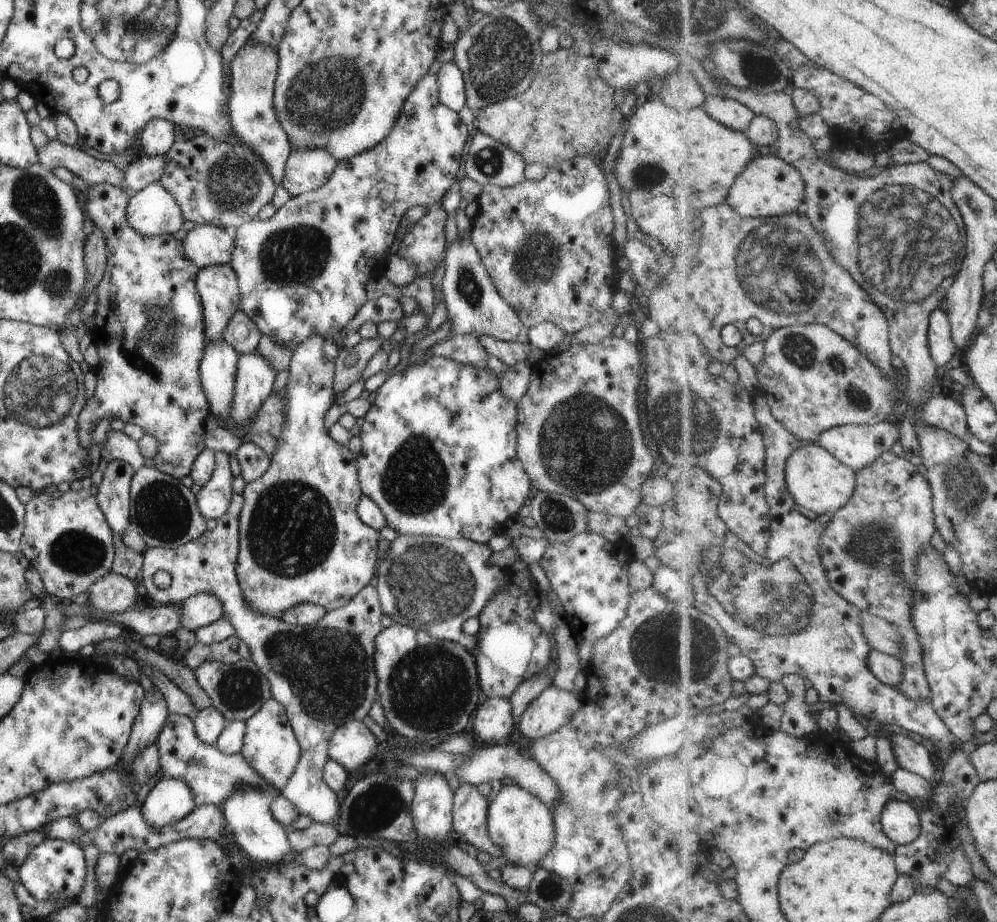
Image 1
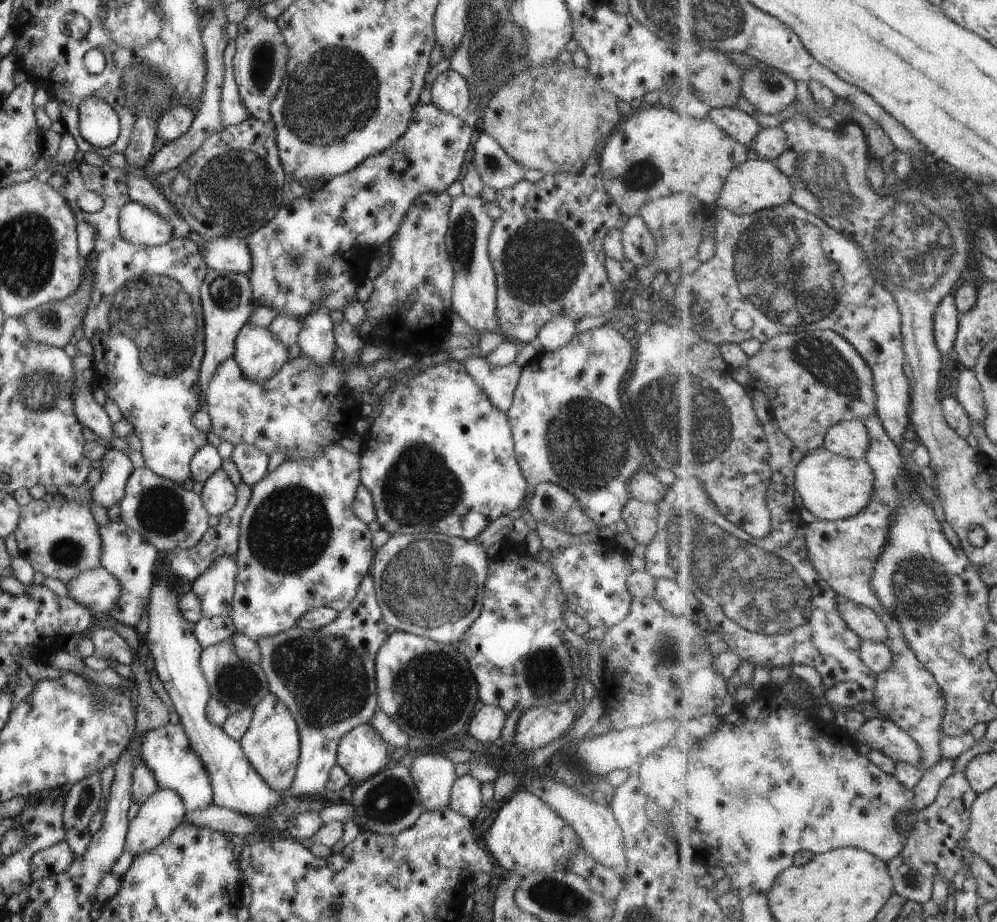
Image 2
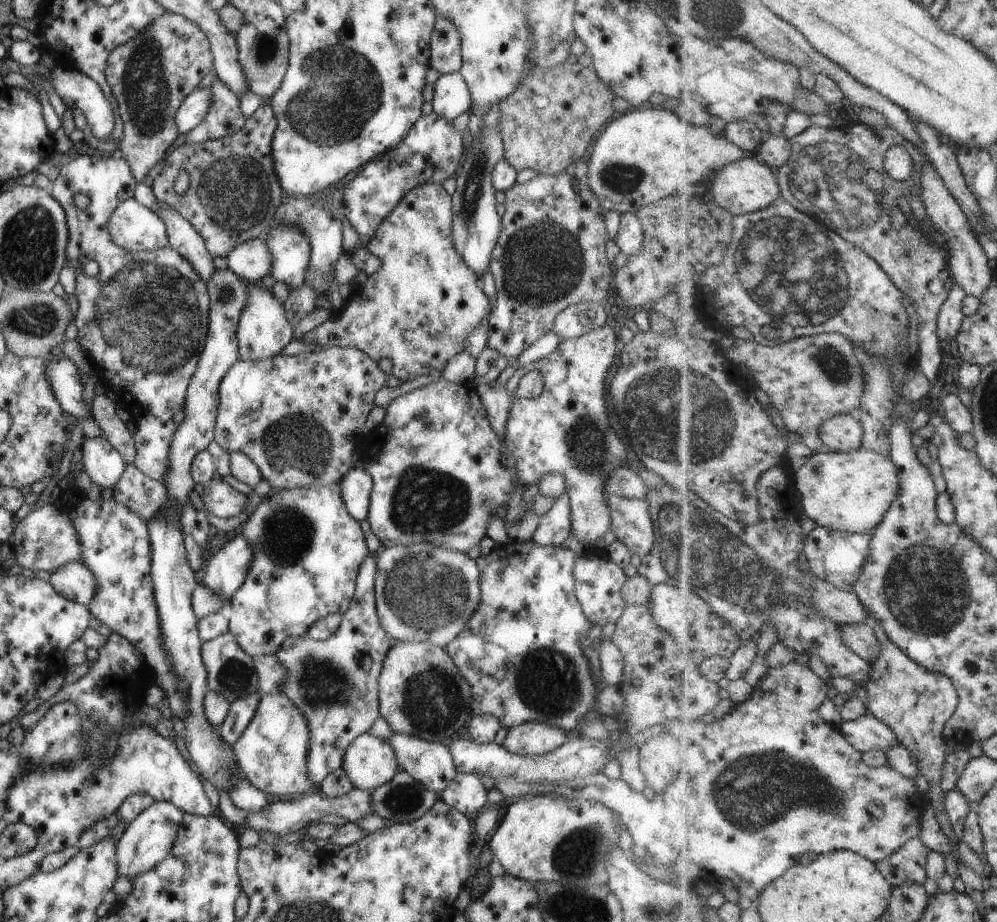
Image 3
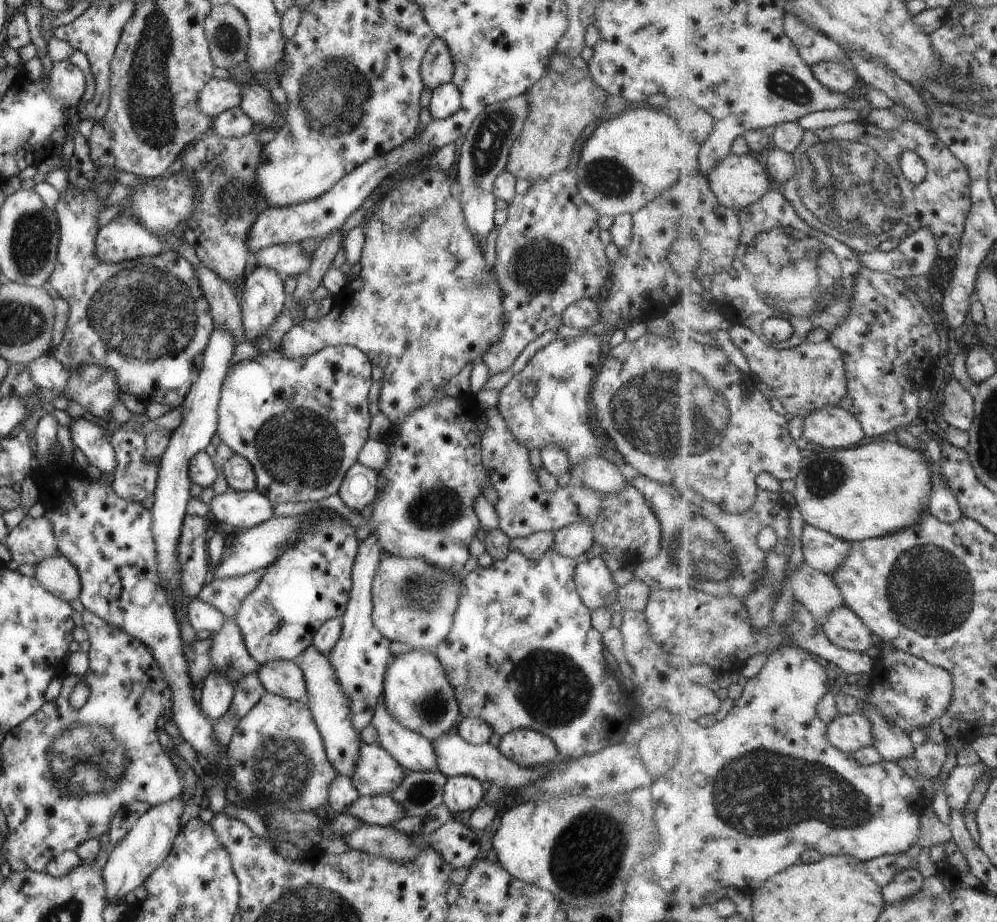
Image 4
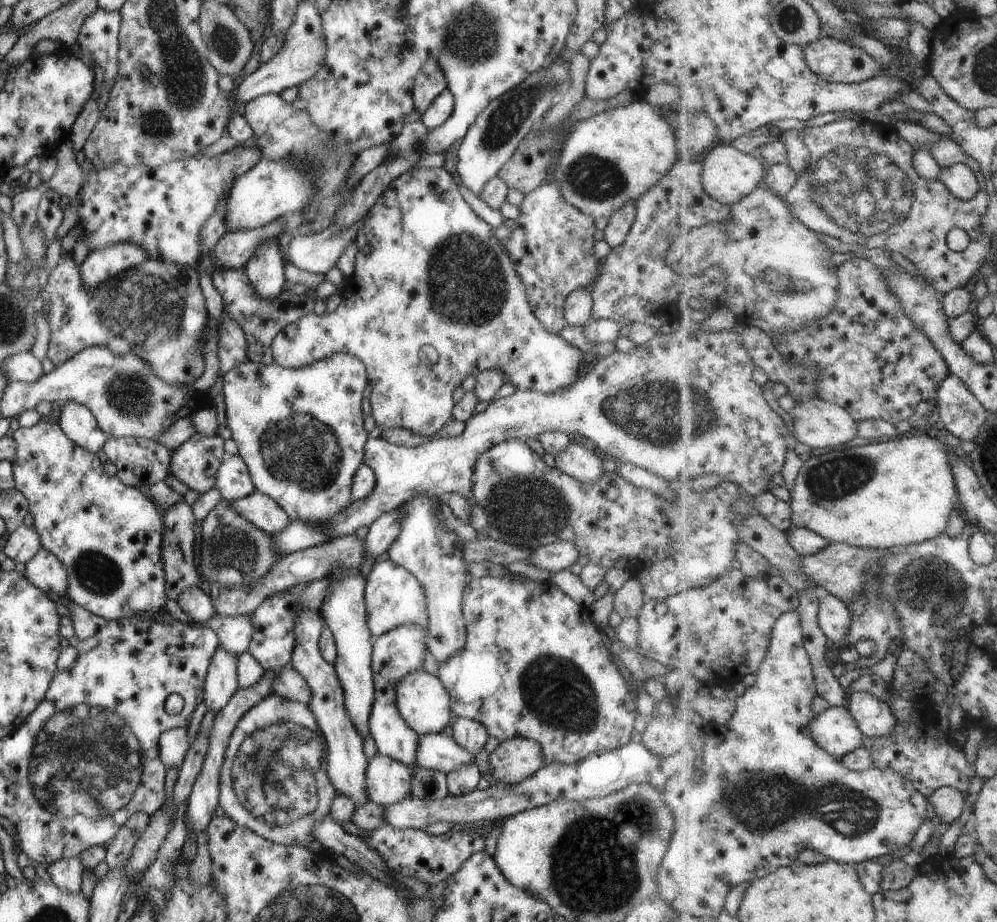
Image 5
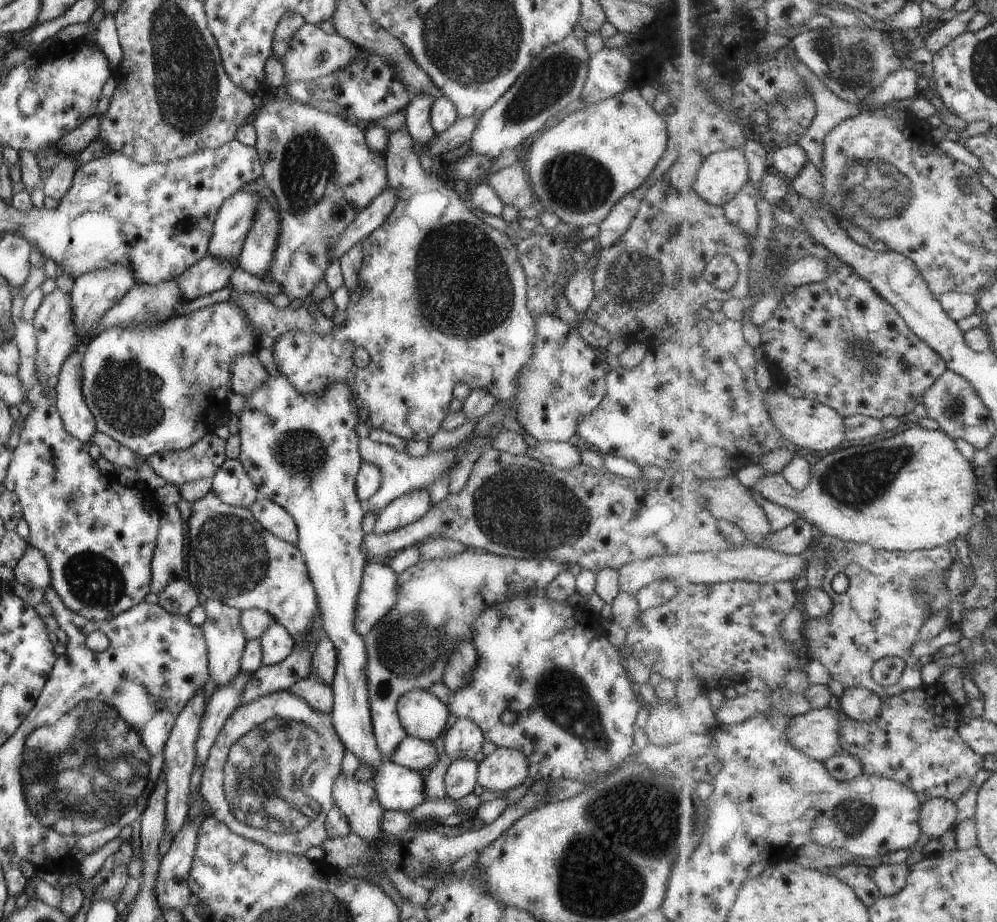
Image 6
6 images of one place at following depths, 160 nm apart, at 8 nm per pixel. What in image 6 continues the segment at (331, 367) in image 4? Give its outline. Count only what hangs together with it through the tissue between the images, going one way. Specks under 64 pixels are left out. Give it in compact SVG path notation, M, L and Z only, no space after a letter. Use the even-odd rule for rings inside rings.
M283 374L270 377L249 396L244 397L247 406L237 416L240 438L239 462L247 476L256 486L259 496L271 499L271 502L283 507L295 520L297 529L296 547L300 550L307 574L313 585L317 611L320 612L322 632L329 637L336 652L334 677L331 681L332 727L344 750L357 756L361 763L377 771L385 760L378 751L373 731L369 701L367 698L365 672L365 643L362 636L353 628L356 596L362 581L362 570L366 565L366 556L361 543L363 503L354 491L354 480L362 458L359 454L355 426L359 423L353 392L346 383L332 383L319 393L301 394Z

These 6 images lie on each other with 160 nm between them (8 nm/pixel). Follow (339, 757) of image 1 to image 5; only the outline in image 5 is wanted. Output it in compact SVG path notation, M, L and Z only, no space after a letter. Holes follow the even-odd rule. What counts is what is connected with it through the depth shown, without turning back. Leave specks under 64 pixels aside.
M379 754L373 755L367 762L364 775L369 801L388 807L408 796L413 767Z

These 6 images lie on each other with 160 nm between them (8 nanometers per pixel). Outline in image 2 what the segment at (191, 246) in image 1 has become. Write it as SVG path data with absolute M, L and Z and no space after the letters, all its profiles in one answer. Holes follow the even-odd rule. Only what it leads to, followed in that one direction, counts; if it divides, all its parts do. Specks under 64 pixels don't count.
M219 236L199 244L199 256L208 270L230 271L247 275L251 268L251 254L245 240Z

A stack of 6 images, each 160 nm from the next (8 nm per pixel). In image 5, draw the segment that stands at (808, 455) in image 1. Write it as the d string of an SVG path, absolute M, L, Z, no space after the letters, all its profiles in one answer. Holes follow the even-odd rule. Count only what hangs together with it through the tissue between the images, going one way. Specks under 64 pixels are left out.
M928 431L919 436L903 434L887 442L810 456L796 477L789 504L792 524L814 530L830 543L847 543L866 549L895 550L939 538L946 532L951 515L961 508L960 494L952 471L954 455Z

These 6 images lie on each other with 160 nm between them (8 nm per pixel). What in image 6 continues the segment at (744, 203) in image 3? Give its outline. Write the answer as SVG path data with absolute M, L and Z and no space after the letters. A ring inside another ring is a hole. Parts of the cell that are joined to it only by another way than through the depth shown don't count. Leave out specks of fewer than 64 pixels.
M739 149L713 153L704 159L694 190L709 204L723 207L749 181L749 164Z

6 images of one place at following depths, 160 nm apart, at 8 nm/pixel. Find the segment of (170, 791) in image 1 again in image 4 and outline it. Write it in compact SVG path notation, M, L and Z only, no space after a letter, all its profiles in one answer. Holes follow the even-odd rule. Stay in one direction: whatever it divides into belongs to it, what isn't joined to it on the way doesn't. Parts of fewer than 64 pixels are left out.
M179 797L167 802L149 807L131 827L131 830L114 846L110 847L108 860L100 873L104 882L104 897L106 901L123 900L129 890L133 891L159 866L169 854L172 840L179 832L181 812L184 802Z

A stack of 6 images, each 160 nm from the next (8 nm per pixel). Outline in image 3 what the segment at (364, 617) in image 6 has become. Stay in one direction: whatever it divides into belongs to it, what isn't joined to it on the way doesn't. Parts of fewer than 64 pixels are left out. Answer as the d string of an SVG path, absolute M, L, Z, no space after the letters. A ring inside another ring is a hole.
M419 542L416 544L388 544L384 545L375 554L375 575L374 575L374 602L375 609L377 612L377 619L379 620L379 625L381 629L390 638L394 638L396 641L400 642L427 642L429 645L439 646L439 648L445 648L449 642L461 630L463 626L467 624L469 616L477 610L477 604L479 604L479 568L477 567L477 562L469 558L465 552L459 552L459 550L451 550L447 546L436 546L433 542Z

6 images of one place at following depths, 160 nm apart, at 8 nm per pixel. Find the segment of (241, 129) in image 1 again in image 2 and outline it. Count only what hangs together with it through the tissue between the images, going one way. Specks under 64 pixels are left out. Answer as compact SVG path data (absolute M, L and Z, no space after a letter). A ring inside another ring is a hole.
M257 7L251 8L247 17L237 24L237 37L234 40L233 78L245 112L249 118L259 122L272 122L269 113L270 103L281 86L287 59L287 46L283 36L275 24L275 19L263 18Z

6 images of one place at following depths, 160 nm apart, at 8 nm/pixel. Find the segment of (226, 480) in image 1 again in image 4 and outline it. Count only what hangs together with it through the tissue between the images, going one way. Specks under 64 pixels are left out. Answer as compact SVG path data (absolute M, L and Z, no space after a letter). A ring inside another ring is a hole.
M227 487L220 495L213 495L208 508L210 518L217 522L221 529L229 528L233 531L246 531L273 516L273 502L254 488L250 491L236 491Z

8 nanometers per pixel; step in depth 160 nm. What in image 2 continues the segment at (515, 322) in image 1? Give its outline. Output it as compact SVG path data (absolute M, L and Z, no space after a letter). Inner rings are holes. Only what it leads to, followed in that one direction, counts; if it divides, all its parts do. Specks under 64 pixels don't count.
M461 193L453 197L448 210L444 243L455 273L450 298L453 312L477 330L498 332L495 271L487 252L488 236L494 220L485 213L485 203L480 194L469 196Z

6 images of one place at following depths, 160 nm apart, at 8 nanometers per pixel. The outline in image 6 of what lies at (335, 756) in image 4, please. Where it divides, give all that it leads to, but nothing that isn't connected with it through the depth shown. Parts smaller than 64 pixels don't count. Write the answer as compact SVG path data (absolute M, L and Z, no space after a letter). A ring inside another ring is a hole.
M210 489L206 494L203 494L200 498L197 498L190 502L191 512L189 518L187 518L187 568L186 568L186 580L191 586L196 588L198 594L202 597L202 600L215 599L230 607L239 609L256 608L267 611L273 618L274 622L283 626L285 633L288 635L288 639L291 641L291 645L304 645L305 641L310 641L310 632L312 631L312 618L314 612L317 611L318 604L316 601L316 594L309 580L305 561L303 560L300 550L296 545L289 544L276 536L273 536L270 532L267 532L250 513L248 507L236 507L233 505L226 505L219 500L219 497ZM340 771L331 793L334 805L348 820L350 832L367 842L375 840L381 829L384 810L376 800L373 782L359 781Z

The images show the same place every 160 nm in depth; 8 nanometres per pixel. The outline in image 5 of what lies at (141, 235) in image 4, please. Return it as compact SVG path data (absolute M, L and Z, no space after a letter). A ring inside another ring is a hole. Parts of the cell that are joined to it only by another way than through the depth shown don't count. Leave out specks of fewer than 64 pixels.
M115 243L89 252L79 266L82 286L89 291L147 259L146 251L129 243Z

